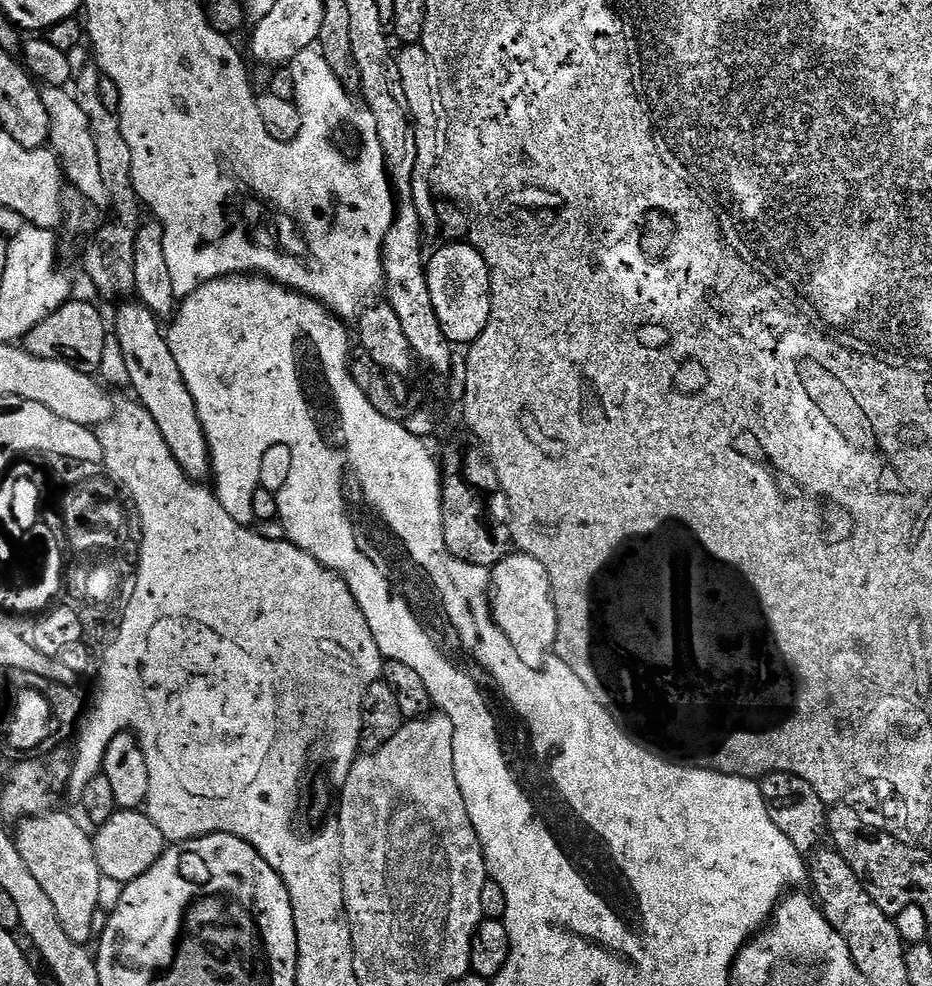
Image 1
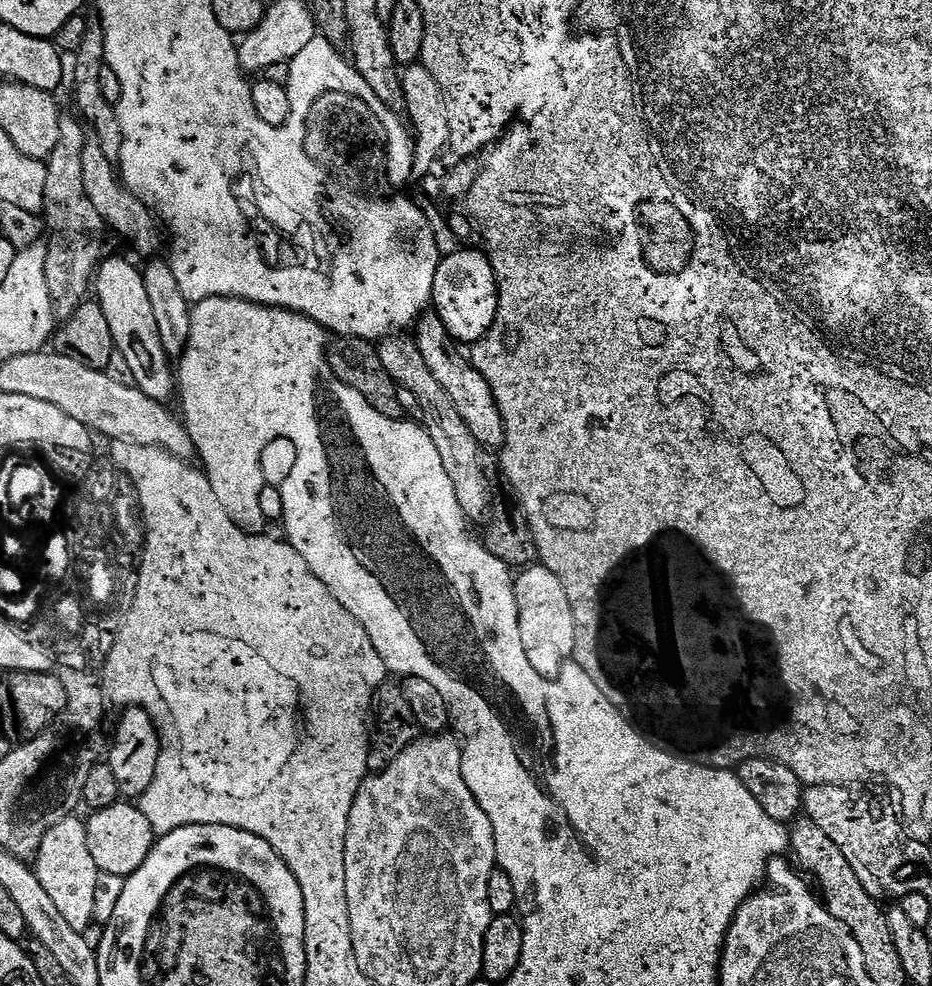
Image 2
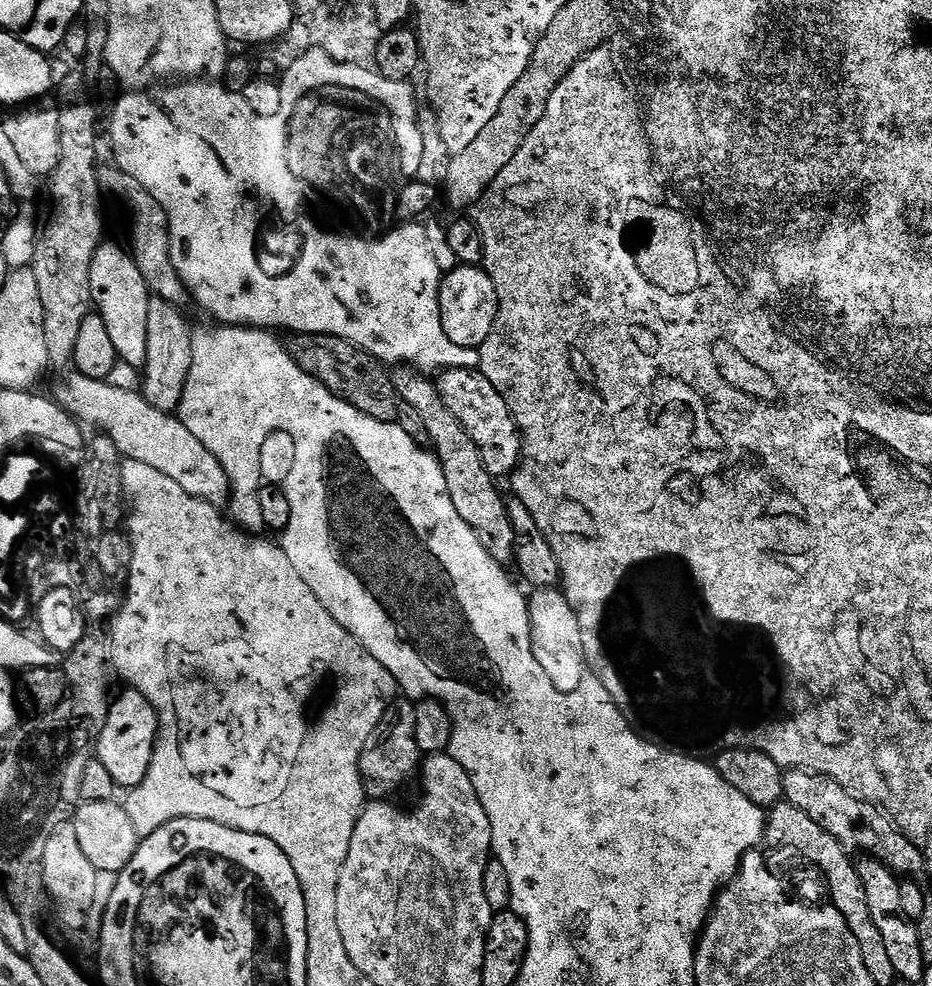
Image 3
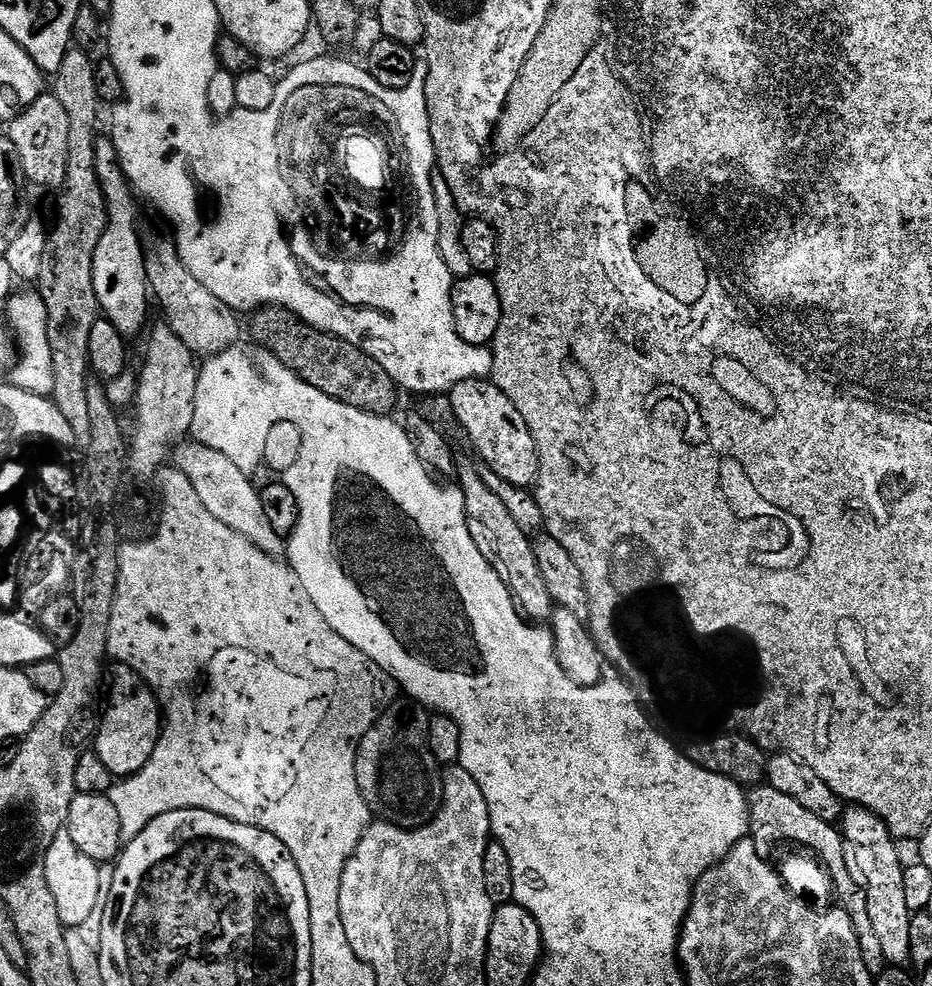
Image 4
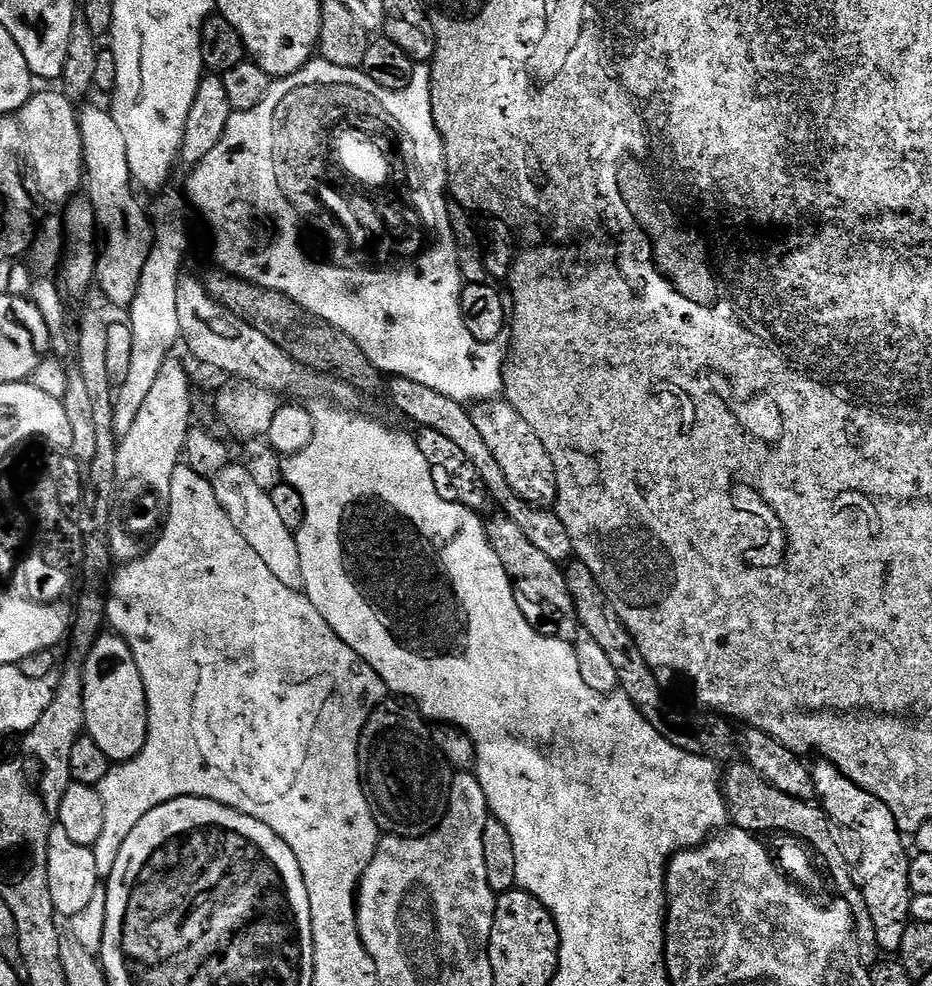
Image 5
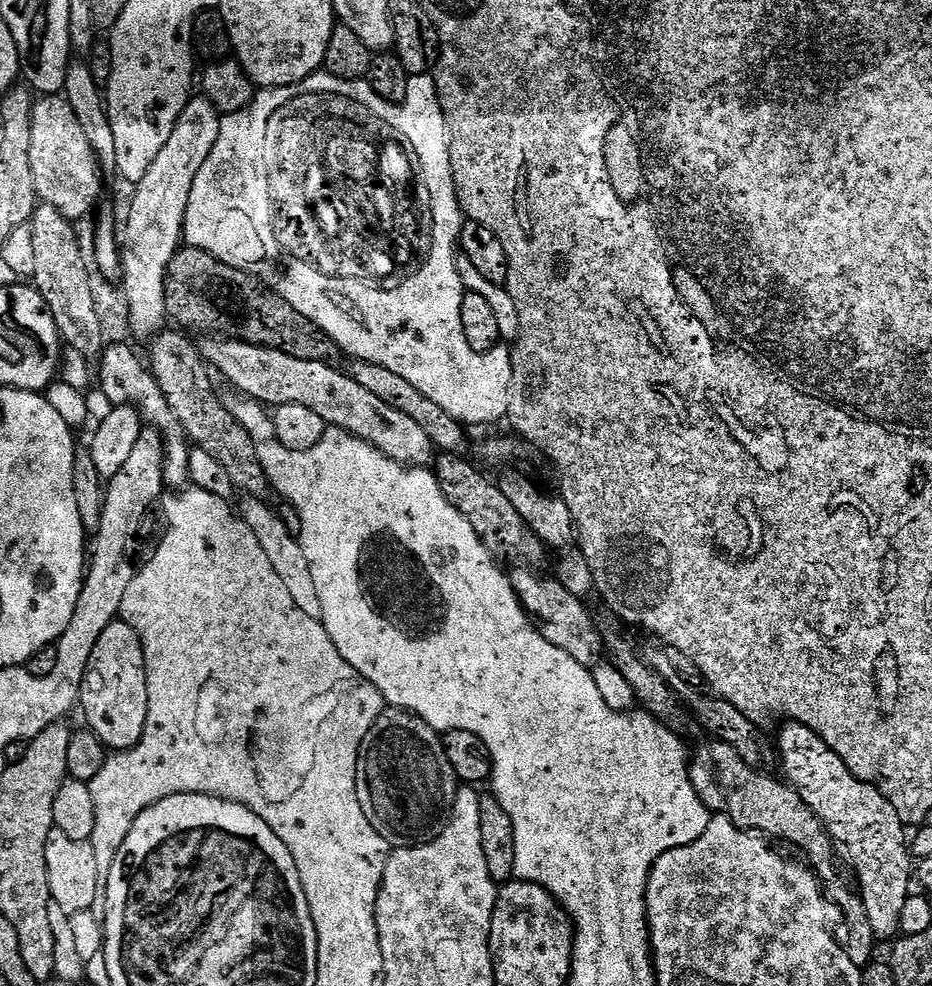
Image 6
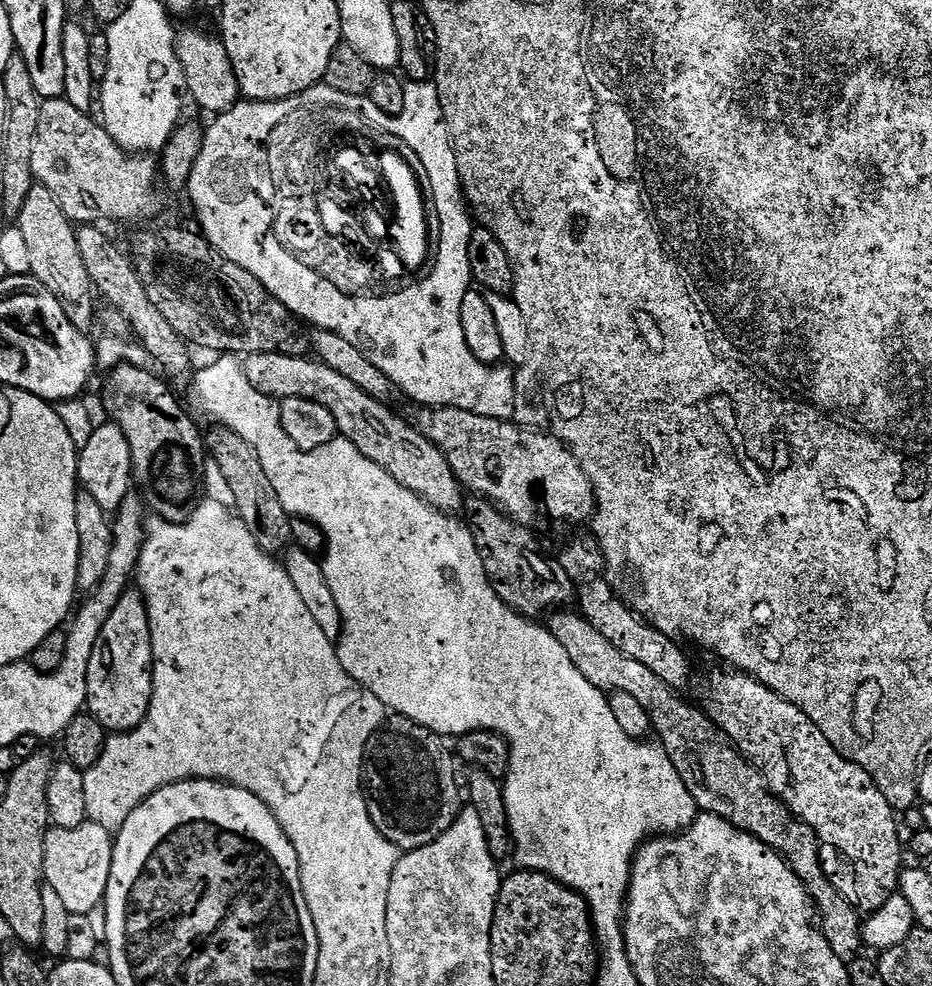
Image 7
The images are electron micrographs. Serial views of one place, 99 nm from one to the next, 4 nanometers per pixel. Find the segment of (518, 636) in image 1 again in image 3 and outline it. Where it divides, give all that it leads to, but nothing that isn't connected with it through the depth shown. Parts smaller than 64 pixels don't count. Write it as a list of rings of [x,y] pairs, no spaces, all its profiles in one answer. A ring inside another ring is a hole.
[[[559,587],[541,588],[533,593],[528,600],[532,653],[538,658],[542,670],[546,670],[546,678],[550,678],[558,690],[573,692],[586,679],[582,630],[578,630],[578,618]]]

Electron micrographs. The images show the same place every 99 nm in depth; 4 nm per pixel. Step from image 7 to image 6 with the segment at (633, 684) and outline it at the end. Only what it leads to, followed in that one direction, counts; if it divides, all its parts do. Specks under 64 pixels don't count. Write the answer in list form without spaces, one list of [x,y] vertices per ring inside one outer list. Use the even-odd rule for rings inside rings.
[[[524,566],[517,567],[515,570],[517,572],[511,573],[510,576],[512,589],[520,600],[521,608],[528,613],[529,620],[542,634],[542,638],[546,638],[550,646],[558,646],[558,650],[566,650],[566,654],[570,654],[574,662],[585,666],[595,665],[602,656],[602,632],[601,629],[596,629],[596,624],[588,613],[589,605],[574,594],[570,594],[570,590],[566,590],[566,586],[562,586],[555,578],[543,580],[536,573],[539,571],[529,570]],[[709,739],[707,743],[694,752],[688,770],[698,798],[702,798],[709,813],[729,816],[739,828],[763,834],[768,838],[777,836],[778,839],[804,851],[803,859],[807,867],[816,873],[816,879],[821,885],[826,886],[827,899],[835,907],[837,904],[844,915],[844,924],[848,927],[846,947],[850,962],[854,962],[854,966],[862,970],[867,968],[873,963],[872,951],[878,947],[878,941],[870,930],[870,918],[866,914],[863,898],[844,885],[844,880],[836,869],[837,849],[824,828],[824,822],[816,817],[810,806],[806,806],[806,802],[802,802],[795,788],[784,782],[779,784],[774,777],[763,776],[763,771],[746,766],[746,762],[738,758],[736,751],[720,740]]]

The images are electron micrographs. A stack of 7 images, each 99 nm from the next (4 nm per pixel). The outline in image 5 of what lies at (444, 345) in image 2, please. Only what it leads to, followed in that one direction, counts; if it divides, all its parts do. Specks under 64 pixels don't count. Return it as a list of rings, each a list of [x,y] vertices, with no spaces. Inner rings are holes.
[[[503,398],[481,400],[471,405],[470,411],[475,429],[482,434],[490,454],[494,454],[494,462],[498,462],[498,470],[502,470],[502,478],[506,478],[512,493],[535,508],[551,509],[556,503],[554,466],[550,454],[546,454],[542,442],[538,442],[538,434],[530,430],[526,418],[522,418]]]

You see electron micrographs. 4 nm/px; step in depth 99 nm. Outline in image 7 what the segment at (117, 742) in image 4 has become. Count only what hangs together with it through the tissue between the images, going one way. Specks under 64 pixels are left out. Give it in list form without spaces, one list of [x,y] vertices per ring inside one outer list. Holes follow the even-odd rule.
[[[125,591],[118,604],[114,606],[110,618],[106,618],[106,626],[102,626],[102,634],[94,646],[94,654],[90,654],[86,690],[87,711],[95,720],[102,722],[102,726],[109,734],[133,732],[146,718],[152,697],[152,635],[148,621],[148,607],[144,605],[144,596],[140,591]]]

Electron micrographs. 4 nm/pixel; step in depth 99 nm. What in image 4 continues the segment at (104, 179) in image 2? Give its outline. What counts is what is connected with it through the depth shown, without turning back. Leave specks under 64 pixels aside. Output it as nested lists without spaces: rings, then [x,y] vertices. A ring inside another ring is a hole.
[[[160,236],[157,240],[147,241],[144,244],[144,265],[146,266],[148,287],[155,303],[156,300],[160,303],[160,308],[164,311],[165,318],[168,319],[165,320],[167,327],[172,328],[174,334],[178,334],[178,338],[182,338],[182,342],[186,342],[188,349],[200,358],[217,356],[227,348],[237,347],[241,343],[241,317],[233,308],[226,306],[226,302],[214,298],[214,294],[210,294],[210,290],[206,290],[206,286],[202,286],[202,282],[198,282],[198,278],[194,278],[194,274],[190,274],[190,270],[186,270],[186,266],[182,266],[182,258],[178,258],[175,239],[165,236]]]

